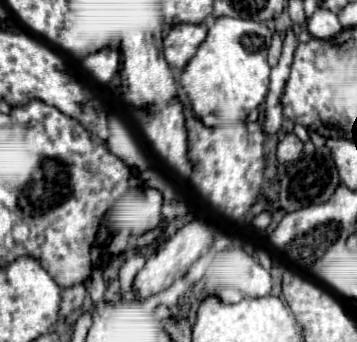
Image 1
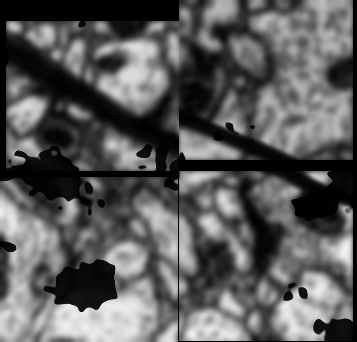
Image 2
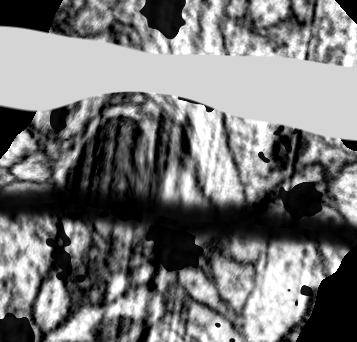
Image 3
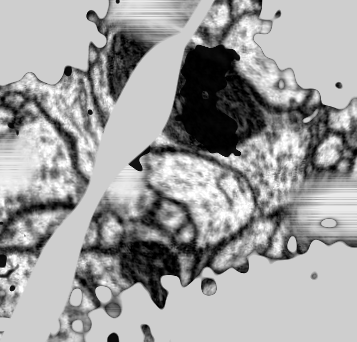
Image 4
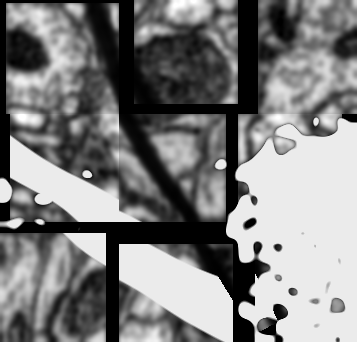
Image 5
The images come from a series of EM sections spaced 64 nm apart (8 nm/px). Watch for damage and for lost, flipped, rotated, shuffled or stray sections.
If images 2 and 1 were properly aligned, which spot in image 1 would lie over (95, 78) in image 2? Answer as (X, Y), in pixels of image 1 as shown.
(268, 53)

